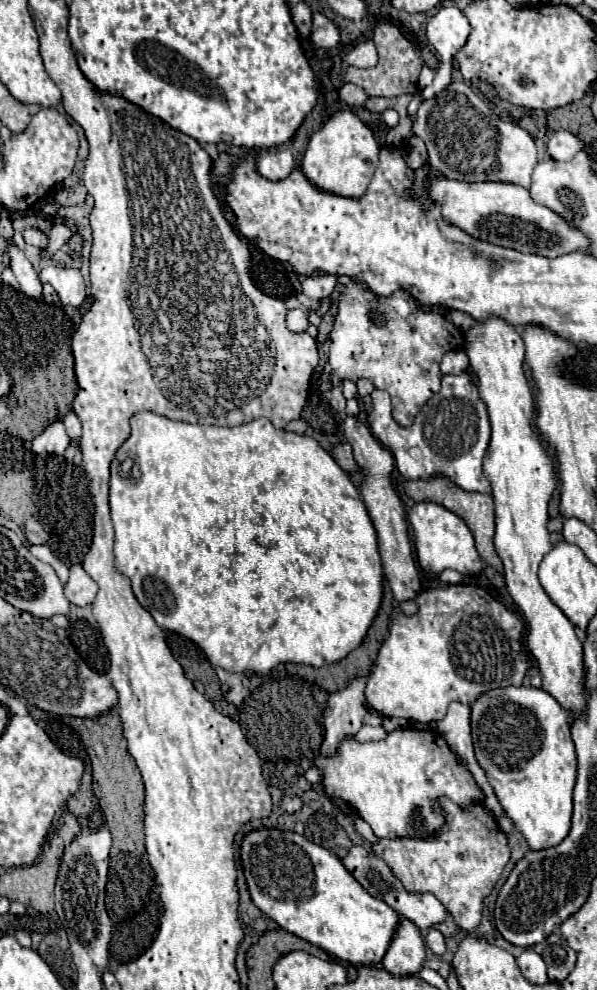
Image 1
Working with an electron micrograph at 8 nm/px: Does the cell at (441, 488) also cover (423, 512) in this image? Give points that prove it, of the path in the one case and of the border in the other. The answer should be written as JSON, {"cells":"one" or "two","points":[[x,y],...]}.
{"cells":"two","points":[[415,503],[423,501],[437,503],[437,505],[443,505],[449,511],[453,511],[455,515],[461,517],[475,538],[477,551],[484,564]]}

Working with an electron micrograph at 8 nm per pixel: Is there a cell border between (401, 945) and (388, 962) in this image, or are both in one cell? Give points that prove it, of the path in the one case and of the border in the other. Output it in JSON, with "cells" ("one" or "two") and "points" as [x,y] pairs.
{"cells":"one","points":[[395,953]]}

